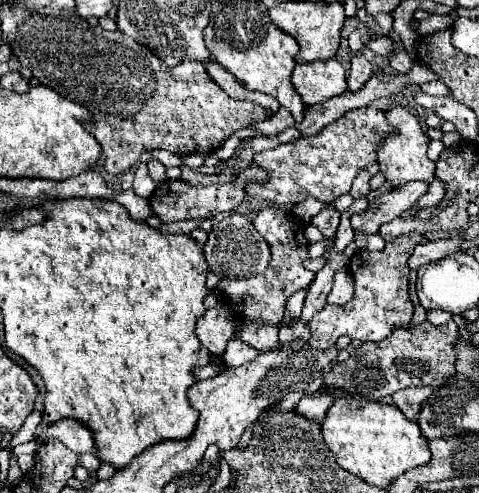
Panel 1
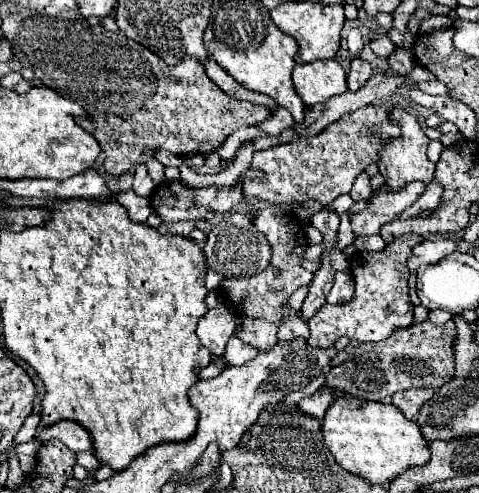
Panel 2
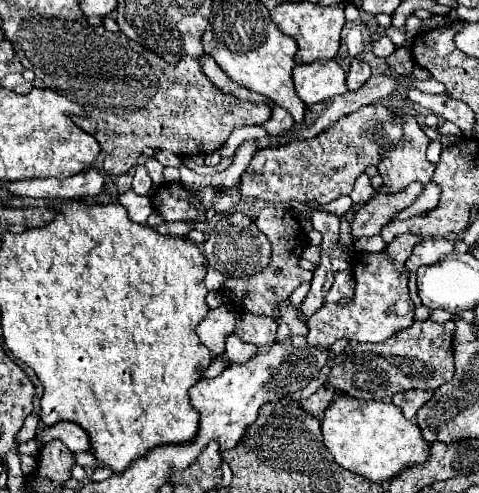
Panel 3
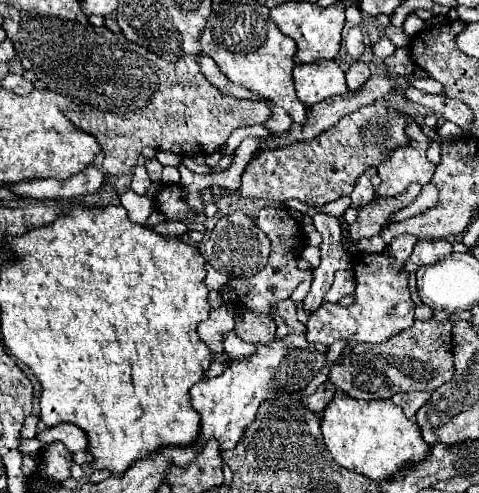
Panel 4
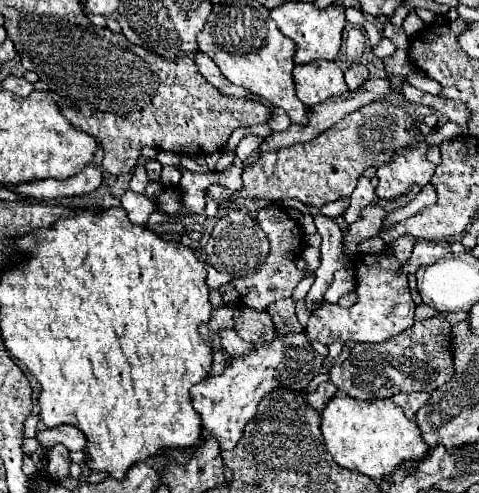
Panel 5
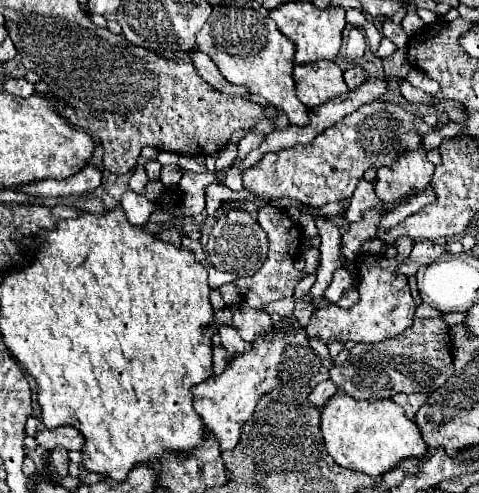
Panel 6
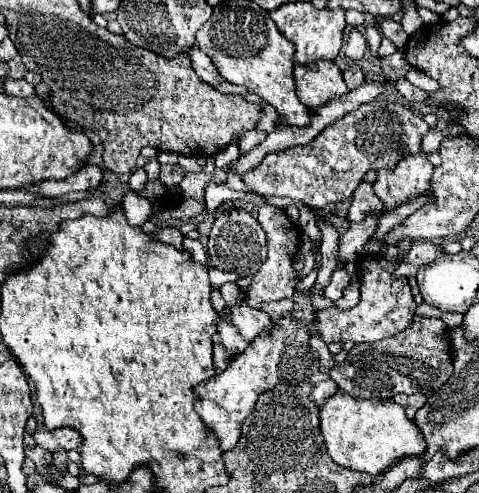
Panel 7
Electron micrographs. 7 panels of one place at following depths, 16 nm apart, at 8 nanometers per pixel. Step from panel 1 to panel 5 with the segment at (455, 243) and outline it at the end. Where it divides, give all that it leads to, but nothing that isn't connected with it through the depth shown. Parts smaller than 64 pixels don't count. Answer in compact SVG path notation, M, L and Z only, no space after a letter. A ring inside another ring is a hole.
M418 240L412 248L410 258L400 266L402 274L416 274L416 270L420 266L428 266L434 264L436 260L440 260L440 256L446 256L448 250L448 242L430 242L430 240Z

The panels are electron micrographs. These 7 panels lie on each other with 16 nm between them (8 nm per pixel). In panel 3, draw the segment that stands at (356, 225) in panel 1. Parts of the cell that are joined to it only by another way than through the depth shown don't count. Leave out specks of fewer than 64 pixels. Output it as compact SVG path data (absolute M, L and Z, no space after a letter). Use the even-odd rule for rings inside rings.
M410 184L408 192L404 196L376 196L372 204L366 204L356 220L352 222L352 240L358 240L360 236L374 236L380 234L380 228L392 220L392 216L404 208L408 208L416 196L422 192L422 184Z

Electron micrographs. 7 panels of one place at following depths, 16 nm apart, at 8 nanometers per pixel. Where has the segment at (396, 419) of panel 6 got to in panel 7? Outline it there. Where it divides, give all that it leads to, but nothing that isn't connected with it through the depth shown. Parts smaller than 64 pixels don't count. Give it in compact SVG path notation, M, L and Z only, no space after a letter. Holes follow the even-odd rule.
M342 390L320 406L320 430L328 454L338 466L360 470L370 476L384 472L384 468L388 468L392 460L400 460L400 456L420 456L426 450L424 436L420 436L416 424L406 418L404 408L396 406L394 400L360 400Z

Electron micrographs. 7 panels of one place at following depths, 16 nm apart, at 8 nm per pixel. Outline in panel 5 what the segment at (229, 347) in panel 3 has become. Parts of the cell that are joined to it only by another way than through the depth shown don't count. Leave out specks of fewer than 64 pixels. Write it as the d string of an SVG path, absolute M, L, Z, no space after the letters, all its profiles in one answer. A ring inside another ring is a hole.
M224 328L220 330L220 338L222 338L222 346L224 350L228 352L230 358L236 358L236 356L244 356L244 352L250 352L254 346L244 342L234 328Z

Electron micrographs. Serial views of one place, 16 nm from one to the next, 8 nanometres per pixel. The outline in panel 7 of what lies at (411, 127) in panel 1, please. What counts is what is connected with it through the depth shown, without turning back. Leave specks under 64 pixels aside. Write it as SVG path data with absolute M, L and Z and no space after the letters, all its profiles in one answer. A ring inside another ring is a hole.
M422 152L400 160L400 166L396 166L394 172L380 170L374 182L374 192L380 200L384 200L386 212L394 212L398 206L430 194L432 170L434 166Z

